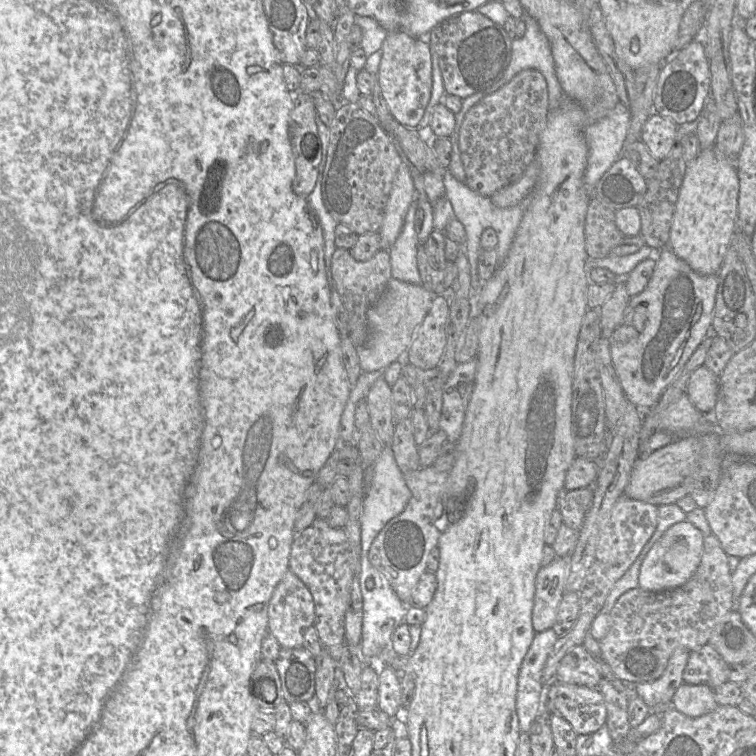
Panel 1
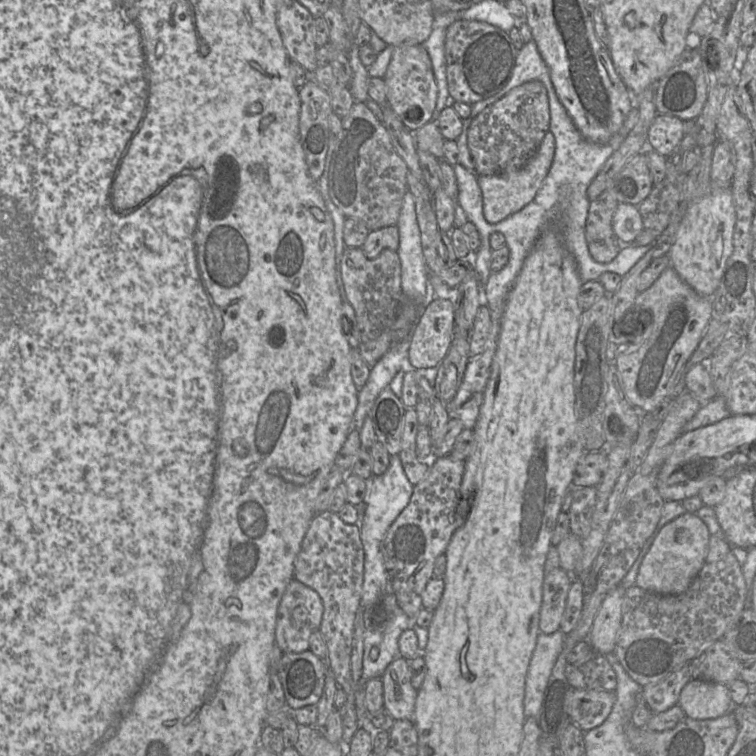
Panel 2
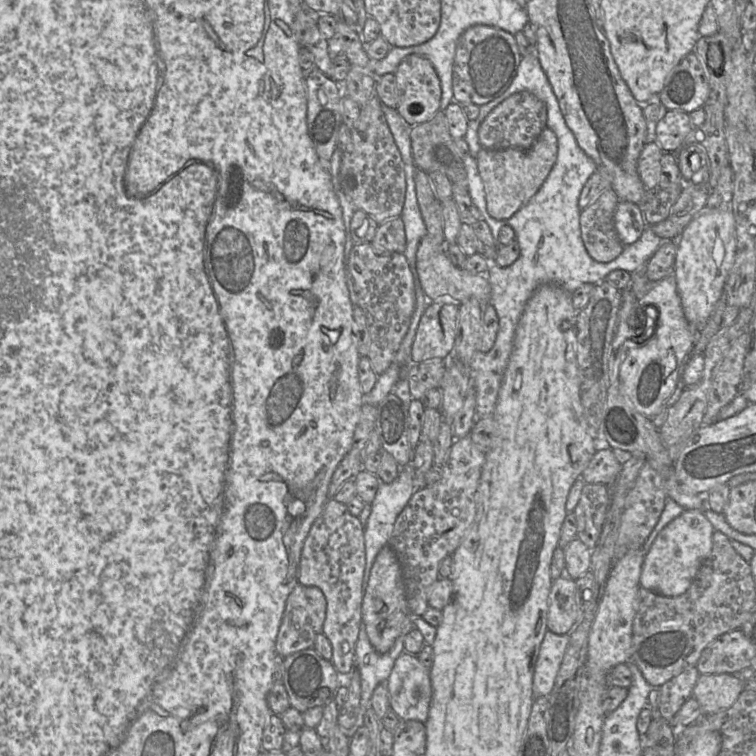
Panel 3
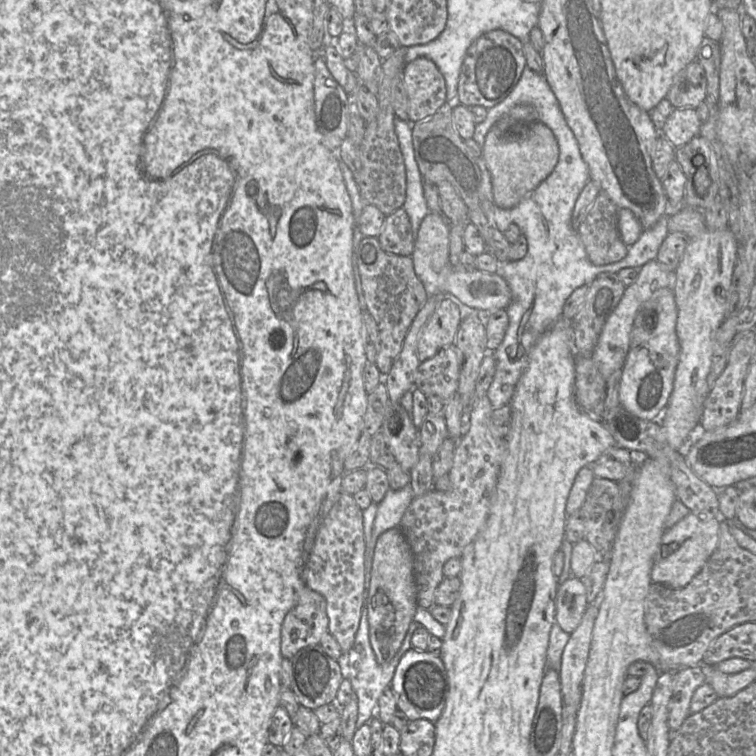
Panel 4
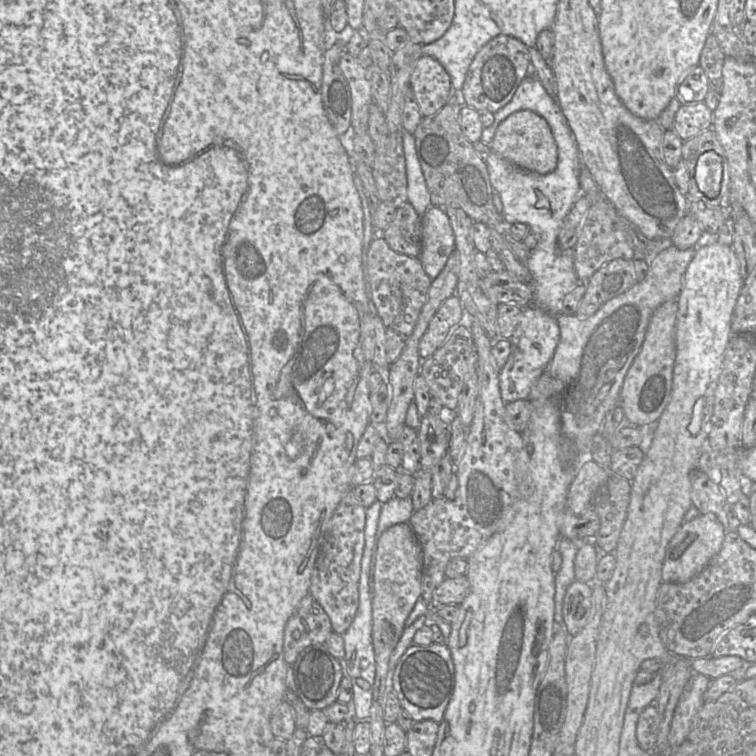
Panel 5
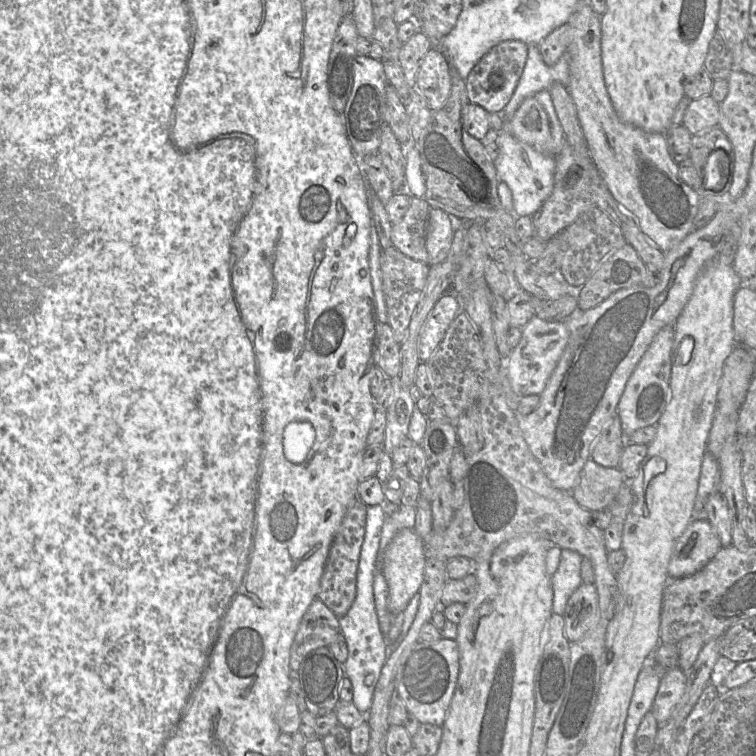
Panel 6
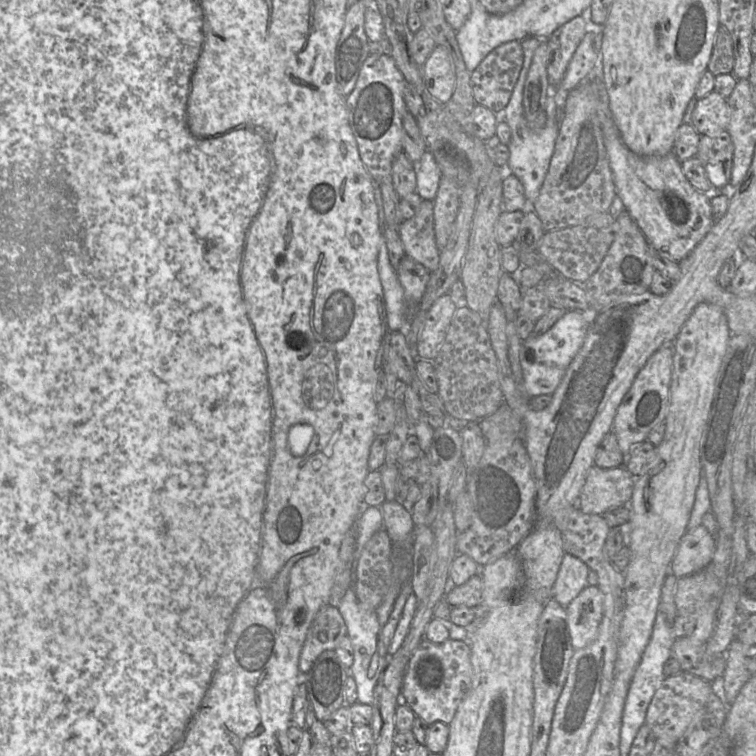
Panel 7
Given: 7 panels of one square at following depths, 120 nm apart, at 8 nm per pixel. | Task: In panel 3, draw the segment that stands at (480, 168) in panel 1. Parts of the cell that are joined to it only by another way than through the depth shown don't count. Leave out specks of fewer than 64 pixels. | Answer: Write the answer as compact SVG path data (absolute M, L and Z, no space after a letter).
M527 91L514 93L496 106L482 121L478 136L482 148L528 150L546 127L545 103Z

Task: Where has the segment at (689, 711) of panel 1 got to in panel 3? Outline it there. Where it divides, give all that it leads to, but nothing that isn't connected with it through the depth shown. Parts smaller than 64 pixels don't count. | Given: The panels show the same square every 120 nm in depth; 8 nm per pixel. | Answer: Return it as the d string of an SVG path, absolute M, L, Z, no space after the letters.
M700 674L692 697L699 703L702 715L708 715L732 706L743 690L743 681L735 675Z

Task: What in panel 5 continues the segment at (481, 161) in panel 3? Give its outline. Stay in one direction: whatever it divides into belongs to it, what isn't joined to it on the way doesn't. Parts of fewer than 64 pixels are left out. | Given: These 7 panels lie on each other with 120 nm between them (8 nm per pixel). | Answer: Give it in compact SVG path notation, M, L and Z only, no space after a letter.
M519 110L506 117L498 125L490 147L514 165L542 175L551 173L557 166L558 149L551 129L543 117L530 110Z

